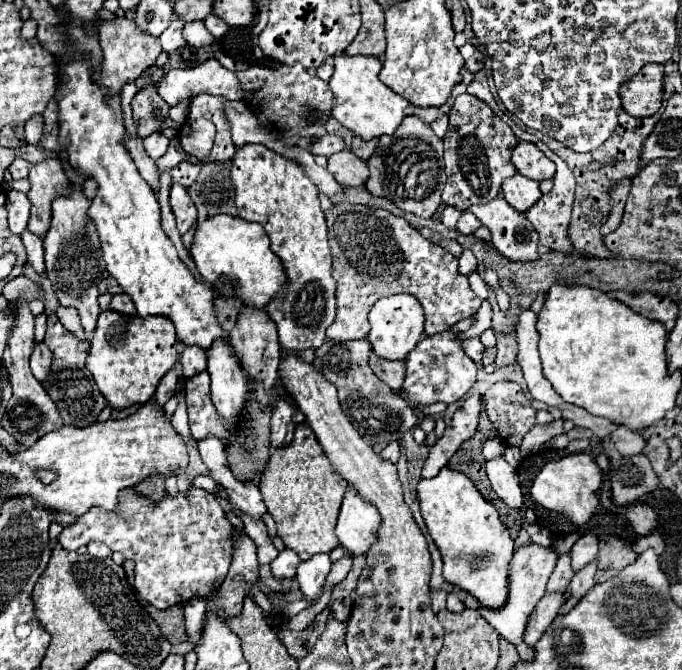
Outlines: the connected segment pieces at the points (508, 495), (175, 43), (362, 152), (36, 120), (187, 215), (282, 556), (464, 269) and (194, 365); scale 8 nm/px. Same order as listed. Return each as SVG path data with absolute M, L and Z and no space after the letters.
M504 454L492 458L486 462L486 472L490 478L490 484L500 500L504 500L510 508L518 508L524 502L516 470L504 460Z
M176 18L176 20L172 22L172 26L160 36L162 48L164 48L166 52L174 52L176 48L180 48L180 46L186 44L184 38L182 38L182 26L184 26L184 22L182 22L180 18Z
M354 136L354 142L352 142L352 152L356 156L360 156L362 160L368 160L372 154L374 154L374 148L378 146L378 140L362 140L360 136Z
M34 116L26 122L24 134L26 134L26 142L28 144L36 144L42 138L42 128L44 128L44 116Z
M174 182L170 188L170 206L178 222L178 232L184 234L196 222L196 206L190 200L186 188L180 186L178 182Z
M282 550L276 560L272 560L270 564L270 570L272 570L272 576L274 578L280 578L280 580L290 580L296 576L296 568L300 564L300 558L294 550Z
M466 250L466 252L460 256L460 274L470 276L472 272L476 272L476 256Z
M188 346L188 348L184 348L184 352L180 356L180 364L182 364L184 378L192 378L194 374L200 374L206 370L208 358L206 358L206 352L202 348Z

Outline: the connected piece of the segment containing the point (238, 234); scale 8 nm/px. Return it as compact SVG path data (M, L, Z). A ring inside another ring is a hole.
M216 214L198 224L190 256L206 282L210 282L220 294L236 292L244 304L266 308L272 300L272 292L278 292L286 284L284 266L270 250L270 240L264 228L238 216Z

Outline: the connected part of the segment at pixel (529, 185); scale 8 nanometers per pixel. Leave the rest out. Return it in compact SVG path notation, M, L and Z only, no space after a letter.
M514 174L512 178L508 178L502 186L502 192L504 200L518 212L526 212L542 198L538 182L524 178L522 174Z

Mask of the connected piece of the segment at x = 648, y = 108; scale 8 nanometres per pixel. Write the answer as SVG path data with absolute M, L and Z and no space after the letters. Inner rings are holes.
M648 64L626 82L622 90L622 108L636 116L646 118L654 116L662 106L664 94L664 66L662 64Z

